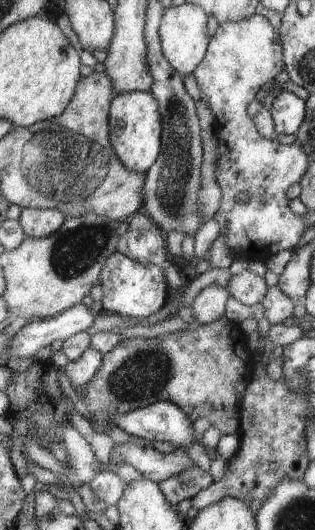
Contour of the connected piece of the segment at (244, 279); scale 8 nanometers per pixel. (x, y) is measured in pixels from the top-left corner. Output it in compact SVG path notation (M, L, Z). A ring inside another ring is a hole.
M250 270L231 276L228 286L229 295L245 305L260 304L267 293L268 286L265 278L254 274Z

